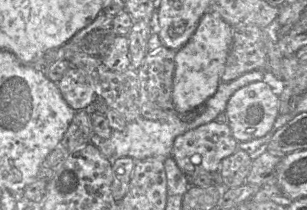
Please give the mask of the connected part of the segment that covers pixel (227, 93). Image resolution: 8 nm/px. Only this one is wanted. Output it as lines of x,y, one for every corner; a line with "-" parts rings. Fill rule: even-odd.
267,71
247,72
231,82
223,82
218,86
216,93
206,102
186,114
176,113
172,116
165,116
161,120
148,120
140,116
133,122
127,123
121,131
113,131
111,141
114,146
114,153
111,162
120,157
131,157
135,161
150,157
167,158
172,156
174,140
177,136
197,128
201,125
216,120
217,116
226,111
227,103
231,96
240,88
254,82
263,81

